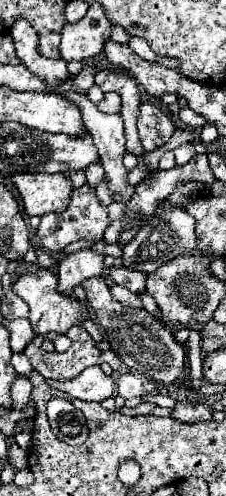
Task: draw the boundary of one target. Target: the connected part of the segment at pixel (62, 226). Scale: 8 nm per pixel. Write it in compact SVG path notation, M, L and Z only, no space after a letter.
M82 186L82 188L76 188L76 190L72 192L72 200L70 200L66 212L62 212L60 216L58 216L58 214L46 214L46 216L42 216L42 222L40 222L38 230L36 230L36 234L38 234L42 246L44 246L48 252L62 252L68 244L72 244L72 242L76 242L76 240L82 240L82 238L100 242L108 224L110 224L108 212L106 212L106 208L98 202L96 190L90 188L90 186Z

